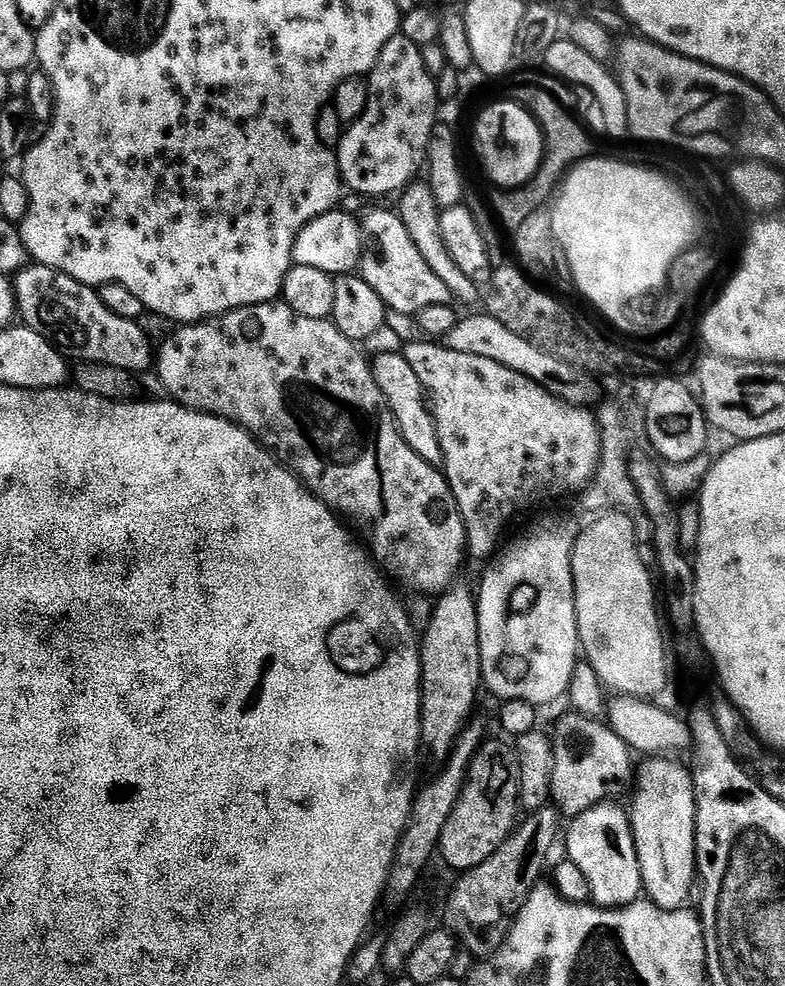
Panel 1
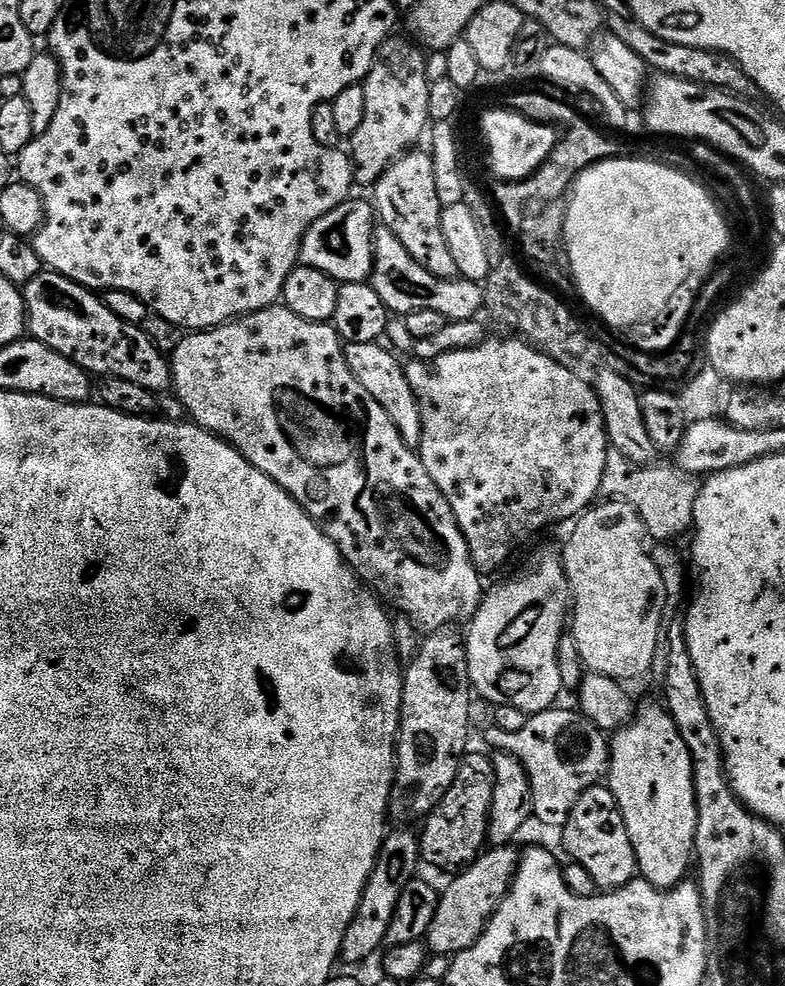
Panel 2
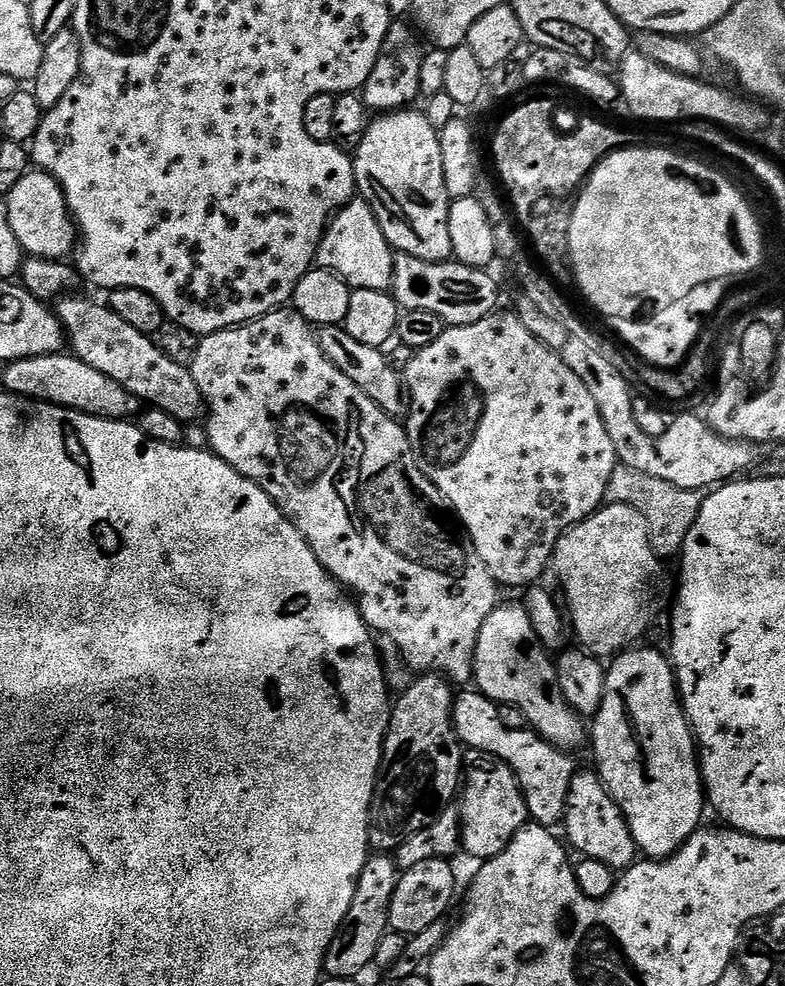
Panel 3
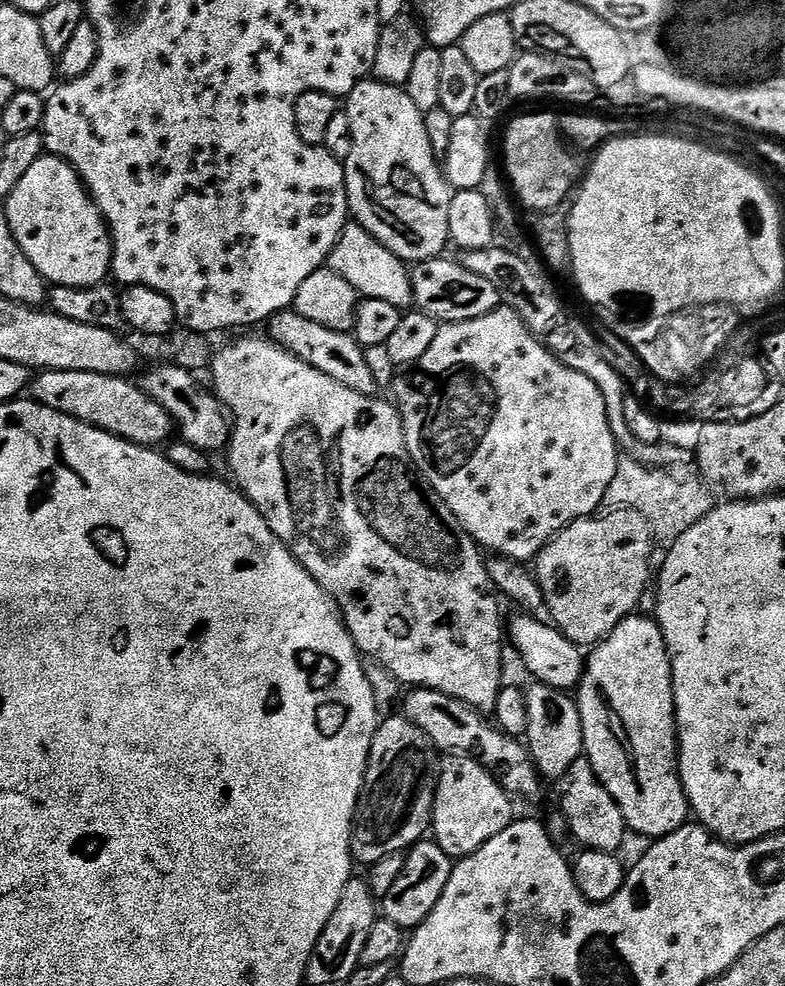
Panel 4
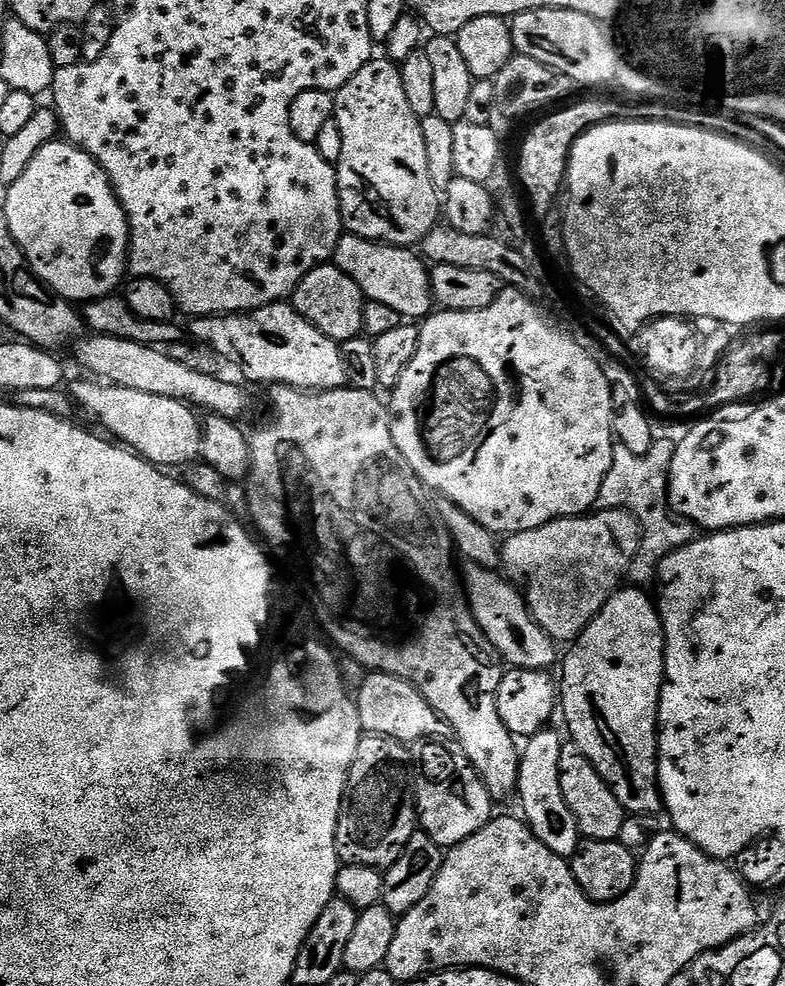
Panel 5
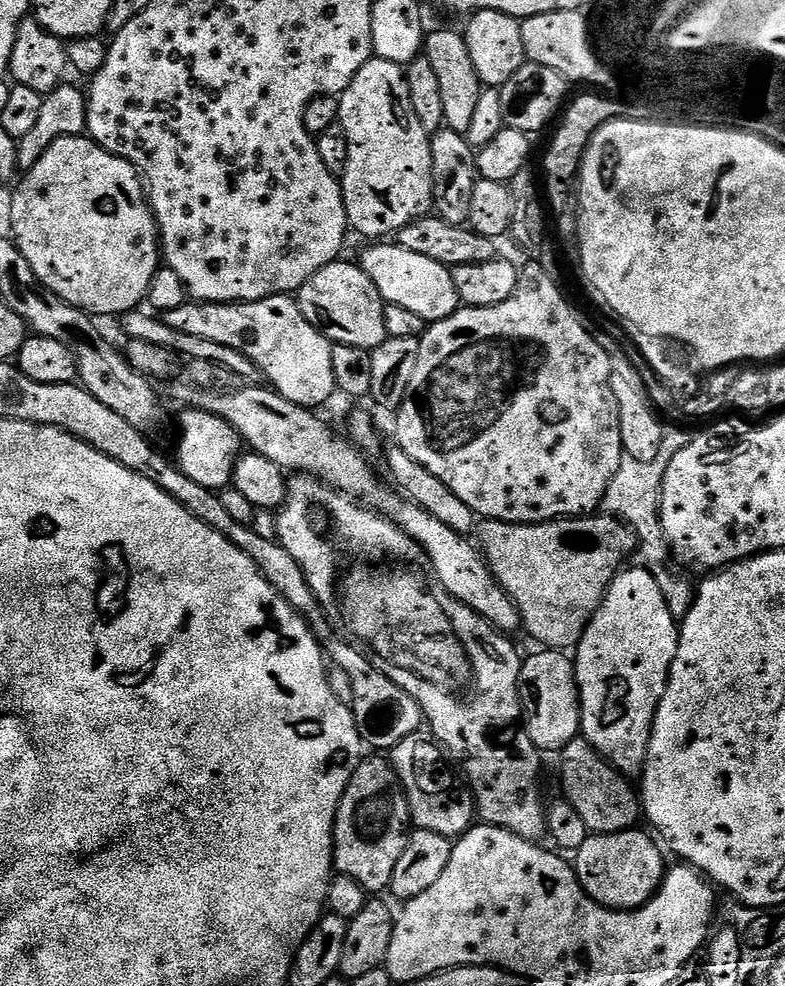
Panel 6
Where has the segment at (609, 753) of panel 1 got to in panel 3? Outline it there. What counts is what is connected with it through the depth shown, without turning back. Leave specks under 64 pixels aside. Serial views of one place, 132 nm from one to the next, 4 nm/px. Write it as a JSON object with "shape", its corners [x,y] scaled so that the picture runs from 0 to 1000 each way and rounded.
{"shape":[[[600,700],[580,707],[576,715],[576,735],[582,748],[592,760],[619,763],[645,773],[657,786],[657,792],[670,809],[674,829],[682,835],[694,838],[712,837],[718,831],[718,814],[729,787],[736,782],[736,775],[727,771],[725,764],[708,759],[698,751],[676,740],[650,740],[639,736],[637,718],[631,710],[623,710],[615,702]]]}

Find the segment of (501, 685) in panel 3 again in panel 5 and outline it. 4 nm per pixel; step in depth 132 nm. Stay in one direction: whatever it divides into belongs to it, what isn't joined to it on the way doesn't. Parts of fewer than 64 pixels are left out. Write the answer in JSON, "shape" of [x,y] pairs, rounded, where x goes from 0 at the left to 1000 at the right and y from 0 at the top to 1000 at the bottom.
{"shape":[[[694,740],[671,747],[662,765],[662,780],[660,781],[660,793],[657,794],[656,806],[662,807],[662,819],[665,831],[673,840],[706,866],[720,870],[739,861],[741,849],[739,839],[726,826],[726,817],[721,817],[721,809],[716,809],[716,789],[711,789],[711,773],[716,769],[721,751],[717,745]]]}

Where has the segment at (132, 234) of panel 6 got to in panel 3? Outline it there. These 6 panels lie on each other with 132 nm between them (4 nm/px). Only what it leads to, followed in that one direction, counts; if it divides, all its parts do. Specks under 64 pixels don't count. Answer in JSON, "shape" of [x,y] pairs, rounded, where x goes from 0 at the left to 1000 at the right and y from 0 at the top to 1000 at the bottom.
{"shape":[[[37,172],[31,180],[8,197],[13,233],[23,241],[27,253],[36,260],[55,264],[82,264],[93,259],[99,247],[97,224],[87,213],[82,193],[61,174]]]}

